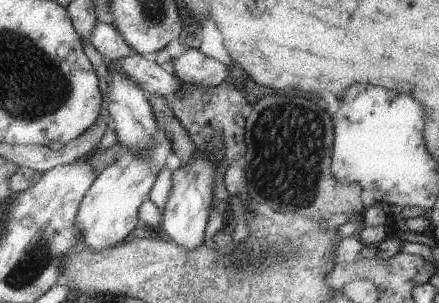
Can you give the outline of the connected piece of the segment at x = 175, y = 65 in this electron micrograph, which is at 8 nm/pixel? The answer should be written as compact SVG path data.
M185 49L183 54L170 61L171 68L173 68L172 73L181 83L214 87L223 80L229 79L226 64L203 56L197 49Z

